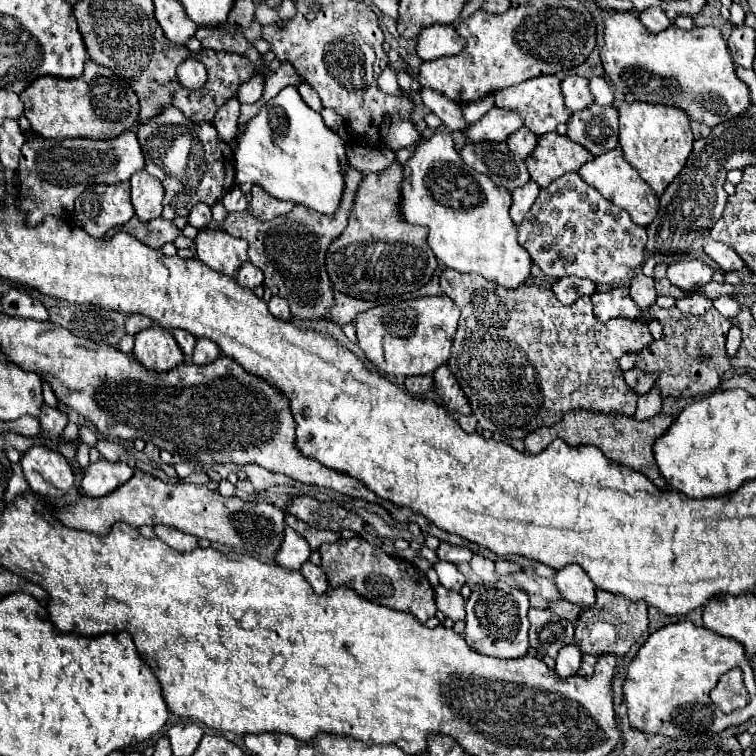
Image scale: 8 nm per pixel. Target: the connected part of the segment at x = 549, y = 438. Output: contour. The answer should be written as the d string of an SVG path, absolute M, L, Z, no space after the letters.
M572 409L572 411L566 411L554 427L534 429L524 439L524 445L528 453L538 453L538 447L548 447L556 437L568 441L570 445L590 443L590 445L596 445L608 459L614 459L620 465L626 465L630 469L644 473L656 487L666 489L666 479L658 473L658 467L654 465L652 443L654 443L654 437L662 435L670 425L672 425L672 415L666 415L666 413L658 413L652 419L638 421L636 417L628 417L624 413L600 413L600 411L594 413L586 409Z

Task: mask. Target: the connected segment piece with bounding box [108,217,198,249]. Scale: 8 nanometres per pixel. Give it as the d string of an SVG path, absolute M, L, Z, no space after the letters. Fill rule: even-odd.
M162 217L152 219L152 221L146 221L146 223L142 223L140 219L134 219L134 223L130 221L130 223L124 225L124 227L110 229L108 235L112 237L116 231L128 231L128 233L132 233L134 237L138 237L140 241L144 241L146 245L154 247L154 249L160 249L164 243L172 243L172 241L181 234L194 240L198 233L198 230L190 225L187 225L183 230L178 230L172 225L172 221L166 221L166 219L162 219Z

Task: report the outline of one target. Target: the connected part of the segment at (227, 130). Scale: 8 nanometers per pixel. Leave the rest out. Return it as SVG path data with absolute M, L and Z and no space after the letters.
M236 97L226 101L214 117L214 125L226 143L230 143L238 133L238 117L240 117L240 103Z

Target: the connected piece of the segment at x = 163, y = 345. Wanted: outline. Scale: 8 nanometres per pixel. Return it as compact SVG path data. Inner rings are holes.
M158 325L140 331L134 337L134 351L138 363L154 371L170 371L184 361L184 355L168 329L158 329Z

